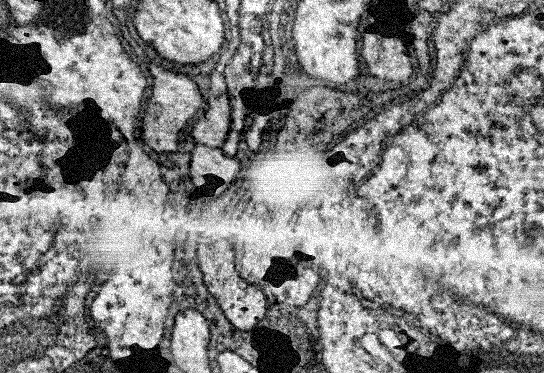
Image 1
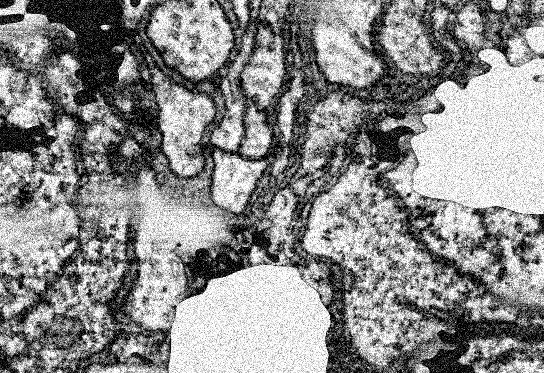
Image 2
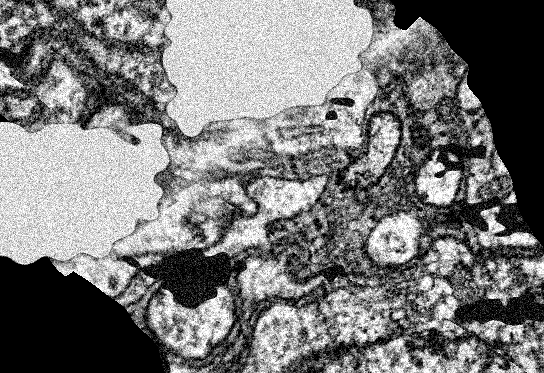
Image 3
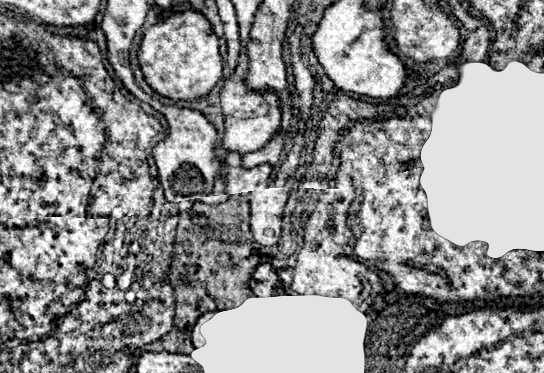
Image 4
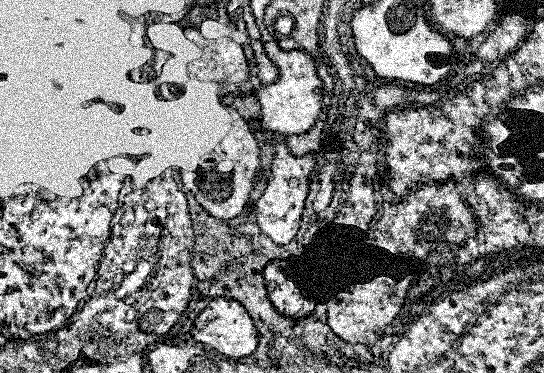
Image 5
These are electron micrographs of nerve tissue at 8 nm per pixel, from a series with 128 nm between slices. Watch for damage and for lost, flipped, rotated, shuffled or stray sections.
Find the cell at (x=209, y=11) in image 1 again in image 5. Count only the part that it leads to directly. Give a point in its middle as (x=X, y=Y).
(x=208, y=61)

